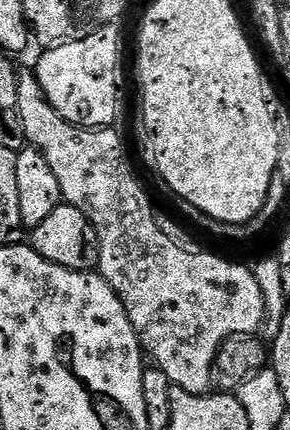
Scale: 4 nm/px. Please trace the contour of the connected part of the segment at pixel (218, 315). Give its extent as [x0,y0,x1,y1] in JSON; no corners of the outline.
[17,72,266,393]

